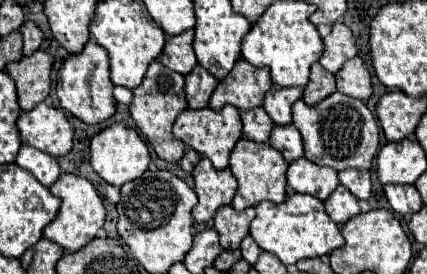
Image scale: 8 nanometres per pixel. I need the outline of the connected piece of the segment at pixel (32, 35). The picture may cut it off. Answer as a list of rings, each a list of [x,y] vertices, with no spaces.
[[[26,21],[20,27],[20,33],[24,35],[24,55],[32,55],[34,51],[38,51],[38,47],[44,39],[44,33],[38,29],[38,25],[34,21]]]

